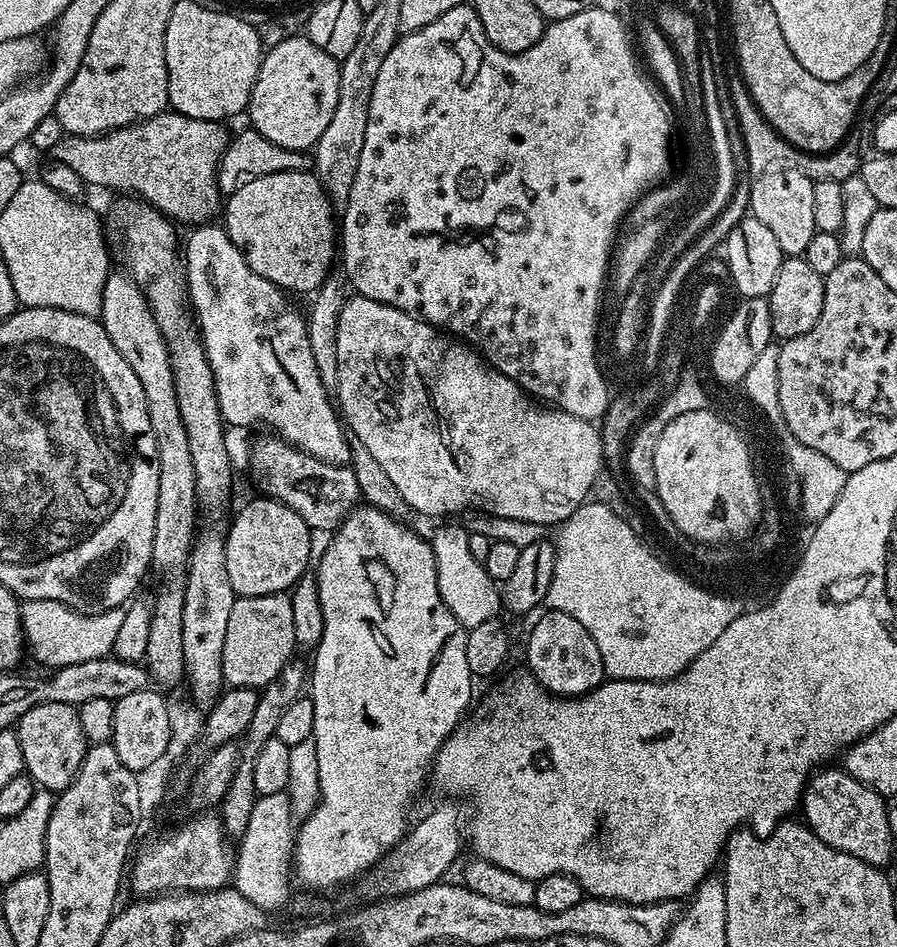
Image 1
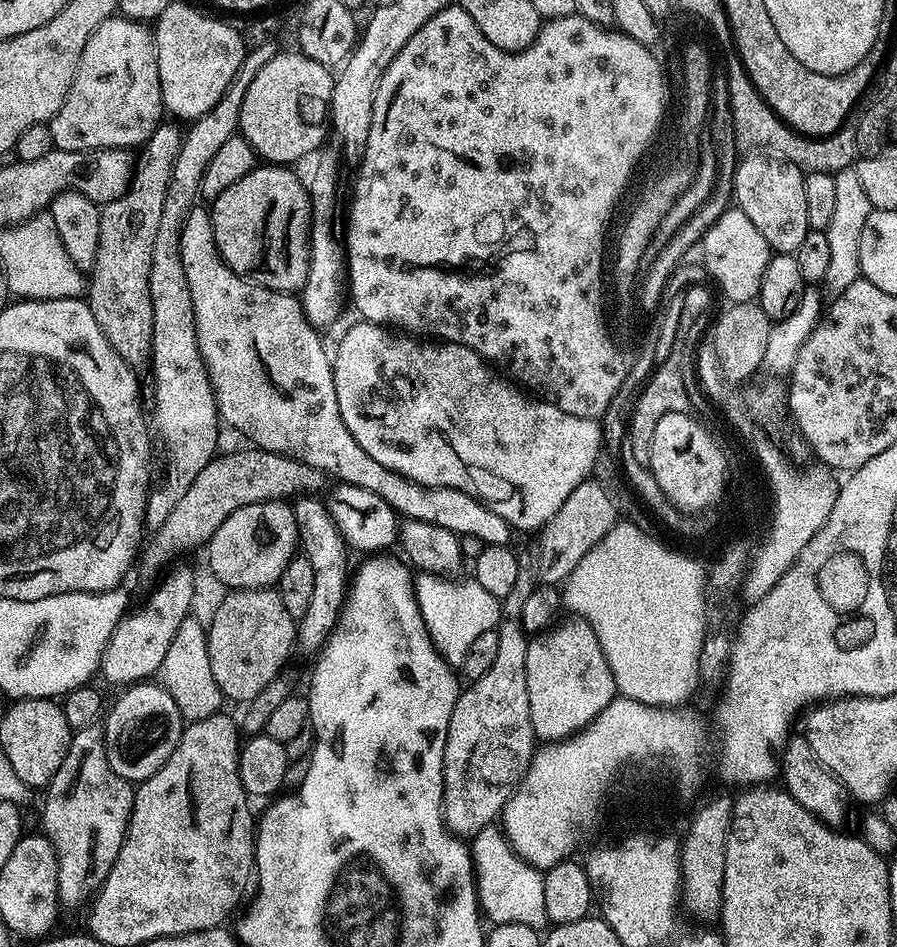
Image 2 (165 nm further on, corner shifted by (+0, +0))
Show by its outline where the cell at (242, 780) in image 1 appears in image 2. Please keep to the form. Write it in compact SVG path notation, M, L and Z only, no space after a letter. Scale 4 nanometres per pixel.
M301 495L291 505L292 513L296 519L296 534L302 554L310 562L314 570L314 594L310 597L310 606L306 614L296 626L296 642L302 649L316 648L329 639L330 633L337 627L339 616L342 612L342 605L345 603L344 590L348 588L348 555L350 549L344 543L344 535L340 533L340 527L334 522L329 505L318 500L315 495Z

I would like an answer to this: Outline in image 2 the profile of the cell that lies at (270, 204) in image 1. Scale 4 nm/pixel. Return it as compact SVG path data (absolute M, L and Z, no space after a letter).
M257 166L250 174L246 174L246 178L238 178L238 182L234 182L234 186L230 186L230 190L222 190L222 194L218 194L218 198L211 201L210 211L212 214L212 229L214 230L216 249L220 251L220 256L223 258L224 264L229 270L234 274L238 274L243 280L251 280L252 283L261 284L264 288L269 288L275 292L290 292L296 294L303 289L304 283L306 282L306 274L308 273L310 203L305 181L300 181L292 171L293 169L288 166Z

